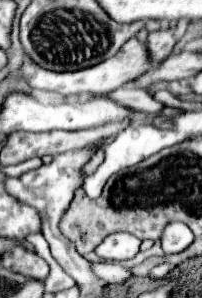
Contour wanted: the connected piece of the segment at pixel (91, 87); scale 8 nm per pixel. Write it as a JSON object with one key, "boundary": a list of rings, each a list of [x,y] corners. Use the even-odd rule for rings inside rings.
{"boundary":[[[131,37],[119,51],[117,55],[113,55],[107,61],[101,61],[93,67],[87,69],[79,69],[73,73],[55,73],[55,71],[47,71],[47,69],[39,69],[29,81],[29,85],[33,89],[49,89],[49,91],[57,91],[61,95],[77,95],[77,93],[111,93],[131,81],[135,81],[135,77],[145,75],[149,69],[153,67],[151,57],[147,55],[147,45],[141,43],[137,37]]]}

